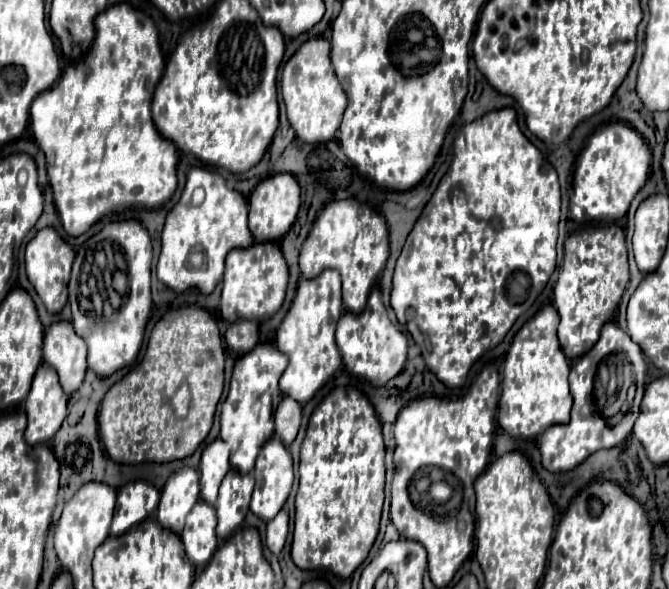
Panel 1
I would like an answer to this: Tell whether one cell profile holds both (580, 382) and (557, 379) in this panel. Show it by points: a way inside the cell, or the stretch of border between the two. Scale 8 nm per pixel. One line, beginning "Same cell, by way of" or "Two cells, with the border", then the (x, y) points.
Two cells, with the border (536, 439), (545, 429), (553, 425), (564, 425), (570, 421), (573, 396), (570, 392), (568, 376), (570, 375), (571, 363)

